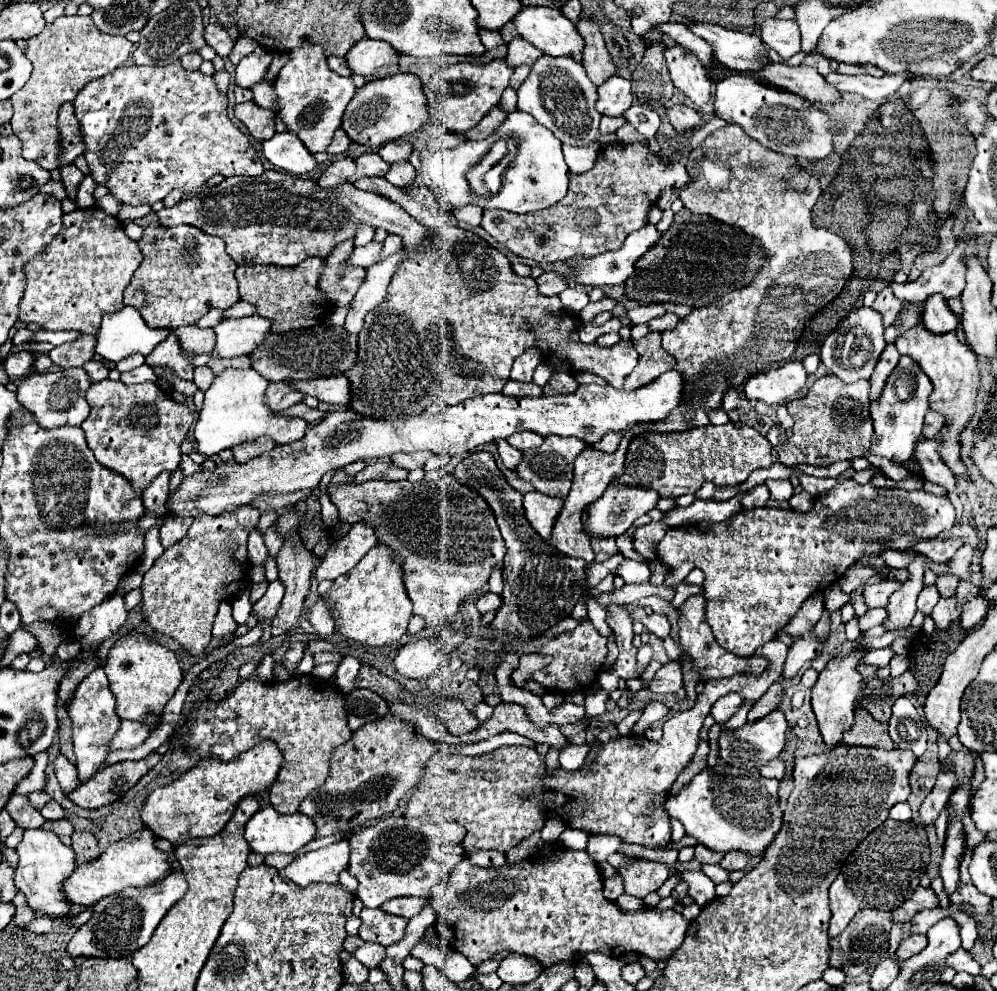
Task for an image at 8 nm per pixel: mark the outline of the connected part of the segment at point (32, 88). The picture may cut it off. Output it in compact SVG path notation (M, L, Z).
M60 16L52 24L46 24L44 30L40 34L36 34L36 38L26 40L24 56L32 62L32 76L26 82L26 86L10 98L12 108L14 108L14 116L12 116L10 124L12 124L14 134L24 144L22 152L24 152L26 160L38 162L44 170L54 170L60 166L58 158L62 154L62 146L60 146L60 132L58 132L58 122L56 122L60 106L66 102L74 102L80 88L84 88L90 80L106 76L106 74L114 72L118 66L122 66L128 60L130 52L132 52L132 44L128 42L126 36L112 36L112 34L100 32L94 26L90 16L68 16L68 18Z

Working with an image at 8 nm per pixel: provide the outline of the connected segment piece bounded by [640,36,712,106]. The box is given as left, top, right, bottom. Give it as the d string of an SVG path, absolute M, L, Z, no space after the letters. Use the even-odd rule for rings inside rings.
M640 36L640 40L644 44L662 46L664 60L670 70L670 78L680 92L684 92L696 106L704 106L706 102L710 102L712 80L708 78L704 66L700 66L700 62L696 62L696 58L692 58L692 54L688 54L688 50L684 50L684 46L680 46L680 44L668 46L662 40L650 40L650 38L642 38L642 36Z

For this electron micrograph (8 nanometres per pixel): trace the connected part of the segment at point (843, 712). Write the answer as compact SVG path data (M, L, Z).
M854 650L844 658L832 660L818 676L818 682L812 688L812 710L826 746L836 746L842 740L844 730L850 730L854 722L854 702L858 698L858 690L864 686L862 676L858 674L860 658L864 656L862 650Z

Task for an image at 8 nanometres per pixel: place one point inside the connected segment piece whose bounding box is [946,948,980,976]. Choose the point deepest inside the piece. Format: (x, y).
(962, 961)

